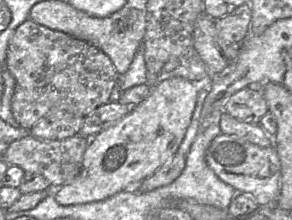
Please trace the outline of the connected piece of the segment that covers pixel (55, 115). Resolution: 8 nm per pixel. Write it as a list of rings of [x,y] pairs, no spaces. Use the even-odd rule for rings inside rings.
[[[77,108],[51,109],[31,128],[31,134],[41,140],[61,140],[78,134],[85,116]]]

